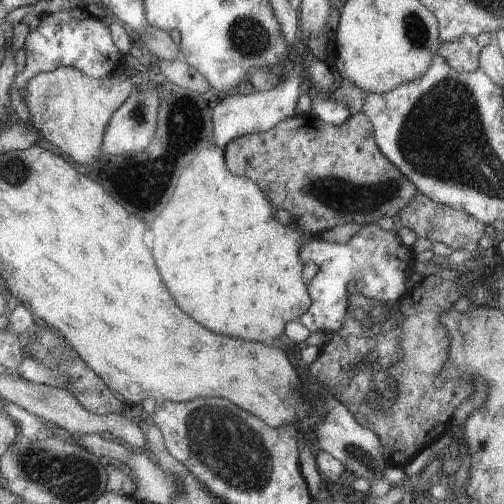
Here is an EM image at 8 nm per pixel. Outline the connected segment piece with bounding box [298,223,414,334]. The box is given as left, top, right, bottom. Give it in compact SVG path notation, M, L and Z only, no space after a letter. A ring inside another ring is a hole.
M369 223L362 228L354 236L346 241L325 240L318 238L311 240L308 244L302 246L300 250L300 258L302 262L314 262L318 264L318 274L307 284L308 294L310 294L312 304L305 314L300 316L298 320L300 324L304 324L310 333L336 333L342 329L346 312L348 309L348 290L349 282L353 282L355 289L359 290L363 295L378 302L397 302L406 293L405 283L409 275L413 272L413 254L411 250L402 245L398 240L395 231L382 230L376 223Z

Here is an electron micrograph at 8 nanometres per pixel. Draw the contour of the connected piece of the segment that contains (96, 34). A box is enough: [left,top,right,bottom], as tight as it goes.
[14,8,123,104]

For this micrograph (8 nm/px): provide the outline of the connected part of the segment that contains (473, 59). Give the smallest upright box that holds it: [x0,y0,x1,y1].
[438,36,481,72]

